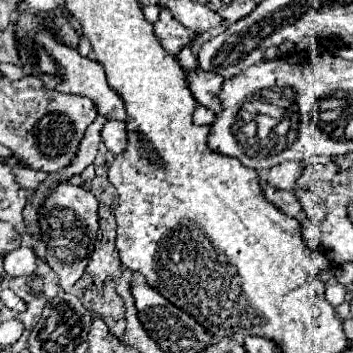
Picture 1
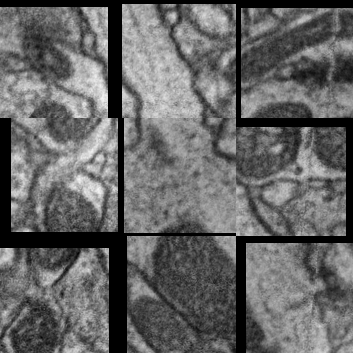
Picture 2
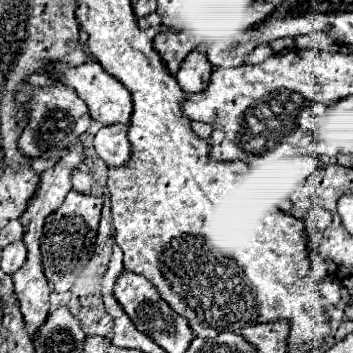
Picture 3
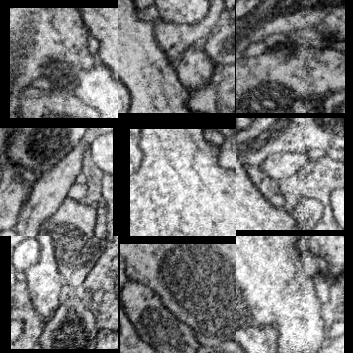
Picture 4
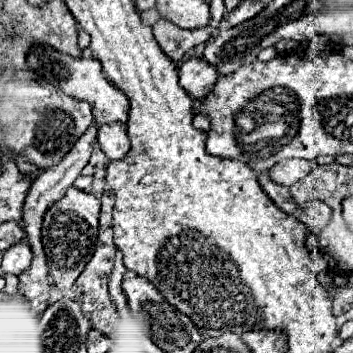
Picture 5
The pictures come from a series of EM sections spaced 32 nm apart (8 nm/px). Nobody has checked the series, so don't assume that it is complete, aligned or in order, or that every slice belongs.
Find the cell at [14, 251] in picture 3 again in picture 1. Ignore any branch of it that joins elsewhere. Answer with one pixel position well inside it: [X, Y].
[22, 263]

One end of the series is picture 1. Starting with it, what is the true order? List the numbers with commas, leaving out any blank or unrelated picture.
1, 2, 5, 4, 3

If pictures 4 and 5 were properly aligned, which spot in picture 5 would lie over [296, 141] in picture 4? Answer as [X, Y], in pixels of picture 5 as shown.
[305, 146]

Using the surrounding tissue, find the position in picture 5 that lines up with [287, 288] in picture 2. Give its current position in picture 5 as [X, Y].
[287, 270]

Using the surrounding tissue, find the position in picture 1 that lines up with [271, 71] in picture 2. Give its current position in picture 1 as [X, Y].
[254, 55]

